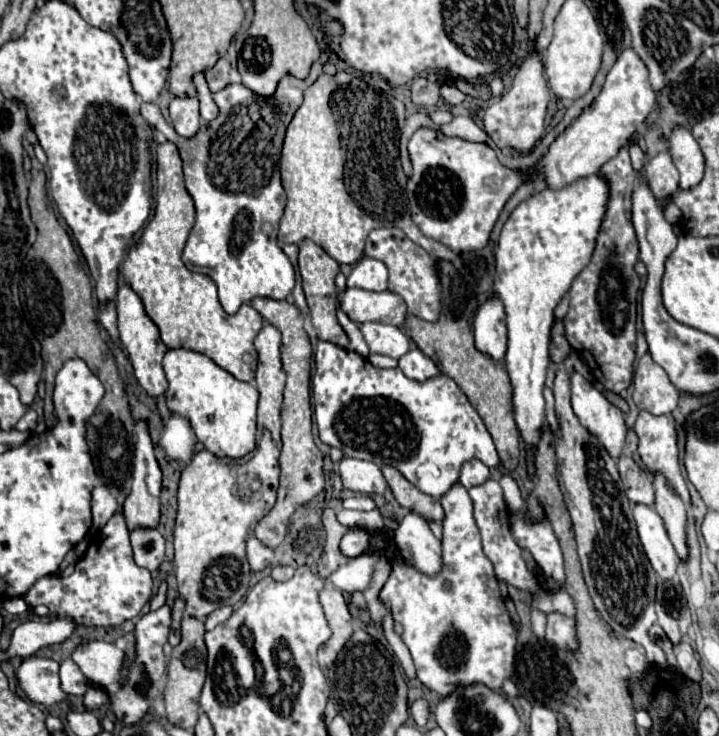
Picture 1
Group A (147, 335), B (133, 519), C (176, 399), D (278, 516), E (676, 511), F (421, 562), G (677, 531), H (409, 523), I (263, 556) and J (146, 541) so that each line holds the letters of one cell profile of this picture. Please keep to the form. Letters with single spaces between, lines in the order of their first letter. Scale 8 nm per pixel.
A
B
C
D
E G
F H
I
J

